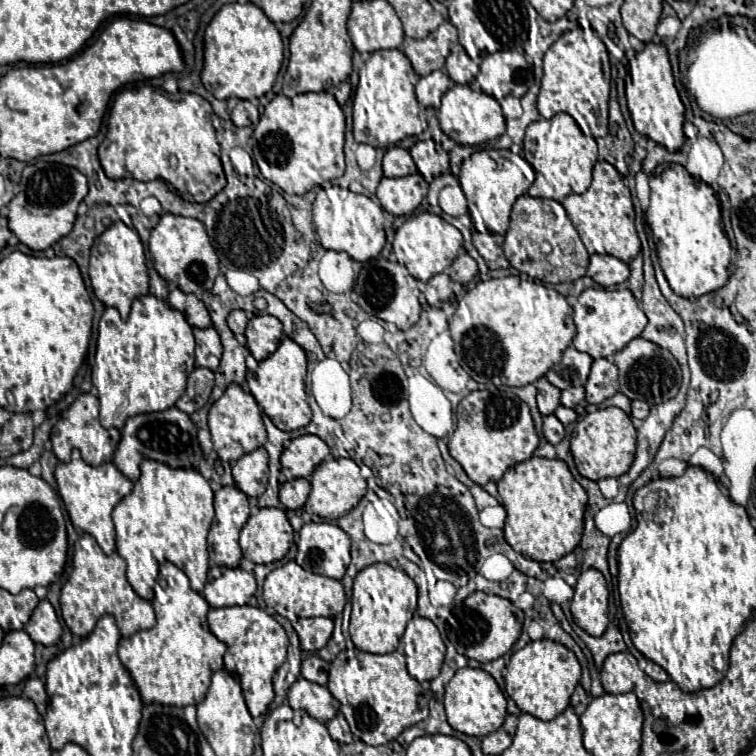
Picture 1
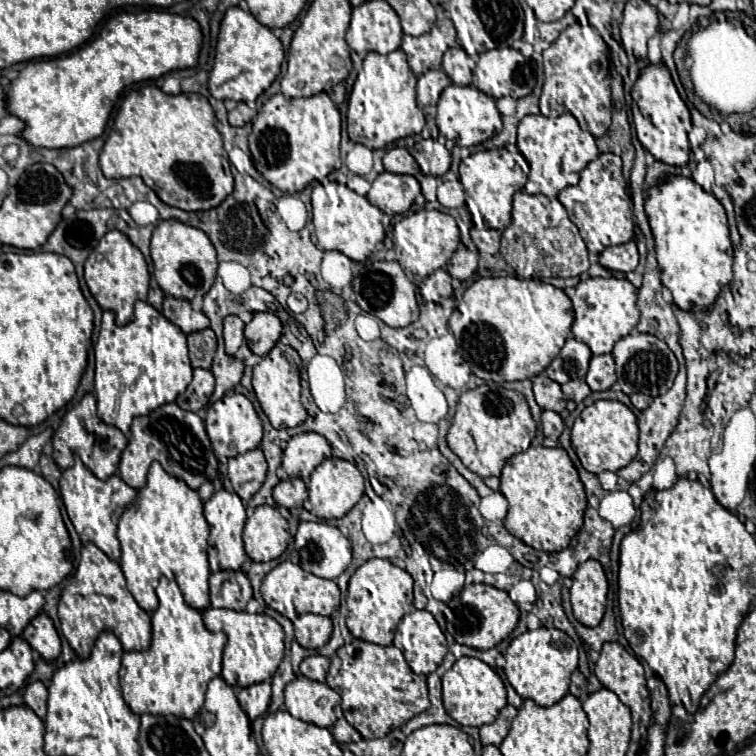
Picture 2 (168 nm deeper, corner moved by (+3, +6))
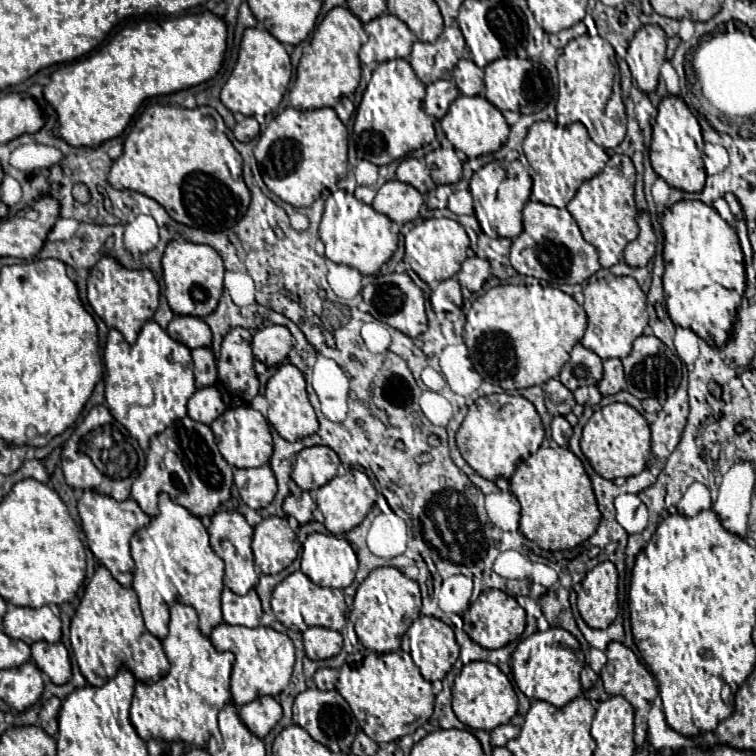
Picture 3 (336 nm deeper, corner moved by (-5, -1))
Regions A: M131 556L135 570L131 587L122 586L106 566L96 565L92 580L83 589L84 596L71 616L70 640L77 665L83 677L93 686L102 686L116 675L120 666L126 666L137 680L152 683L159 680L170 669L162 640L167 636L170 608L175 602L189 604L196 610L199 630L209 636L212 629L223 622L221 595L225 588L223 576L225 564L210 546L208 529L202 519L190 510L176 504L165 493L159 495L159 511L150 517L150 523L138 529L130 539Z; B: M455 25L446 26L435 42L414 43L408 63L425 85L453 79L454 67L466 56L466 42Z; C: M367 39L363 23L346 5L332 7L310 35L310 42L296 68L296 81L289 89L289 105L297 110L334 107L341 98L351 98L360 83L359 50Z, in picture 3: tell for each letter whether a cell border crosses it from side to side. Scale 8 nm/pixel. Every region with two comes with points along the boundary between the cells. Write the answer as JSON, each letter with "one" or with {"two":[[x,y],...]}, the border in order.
{"A":{"two":[[131,586],[137,595],[139,610],[145,627],[161,641]]},"B":"one","C":"one"}

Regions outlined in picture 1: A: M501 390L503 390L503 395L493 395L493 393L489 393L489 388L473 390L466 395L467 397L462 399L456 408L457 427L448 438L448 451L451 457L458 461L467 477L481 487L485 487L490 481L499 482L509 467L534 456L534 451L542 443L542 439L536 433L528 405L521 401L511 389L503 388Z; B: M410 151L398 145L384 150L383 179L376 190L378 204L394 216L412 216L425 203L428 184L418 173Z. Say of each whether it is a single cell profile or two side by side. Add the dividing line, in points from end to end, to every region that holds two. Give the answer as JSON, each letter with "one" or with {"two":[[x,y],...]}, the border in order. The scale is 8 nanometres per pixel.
{"A":"one","B":{"two":[[416,172],[397,177],[383,176]]}}

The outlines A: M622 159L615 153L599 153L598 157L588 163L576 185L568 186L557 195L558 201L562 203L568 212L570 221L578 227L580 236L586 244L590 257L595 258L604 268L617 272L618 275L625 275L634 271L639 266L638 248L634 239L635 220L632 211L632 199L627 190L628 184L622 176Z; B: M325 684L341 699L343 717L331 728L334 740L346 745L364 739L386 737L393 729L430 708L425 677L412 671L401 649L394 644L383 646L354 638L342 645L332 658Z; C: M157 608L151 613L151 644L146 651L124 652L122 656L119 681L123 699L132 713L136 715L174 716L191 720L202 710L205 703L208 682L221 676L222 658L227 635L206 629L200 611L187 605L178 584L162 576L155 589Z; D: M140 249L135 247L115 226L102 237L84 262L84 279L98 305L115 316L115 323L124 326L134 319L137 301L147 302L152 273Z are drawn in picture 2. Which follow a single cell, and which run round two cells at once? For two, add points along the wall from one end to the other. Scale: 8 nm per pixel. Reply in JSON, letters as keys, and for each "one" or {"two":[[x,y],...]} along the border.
{"A":{"two":[[633,238],[620,244],[607,246],[594,257]]},"B":{"two":[[343,715],[352,726],[363,737]]},"C":"one","D":"one"}

